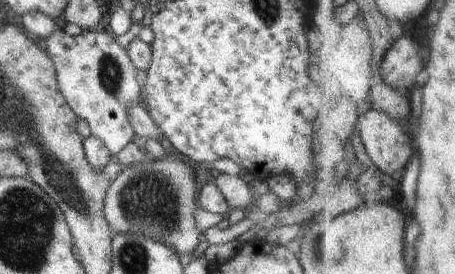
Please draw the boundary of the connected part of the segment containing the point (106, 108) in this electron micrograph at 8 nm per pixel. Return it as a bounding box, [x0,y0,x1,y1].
[45,29,141,154]

